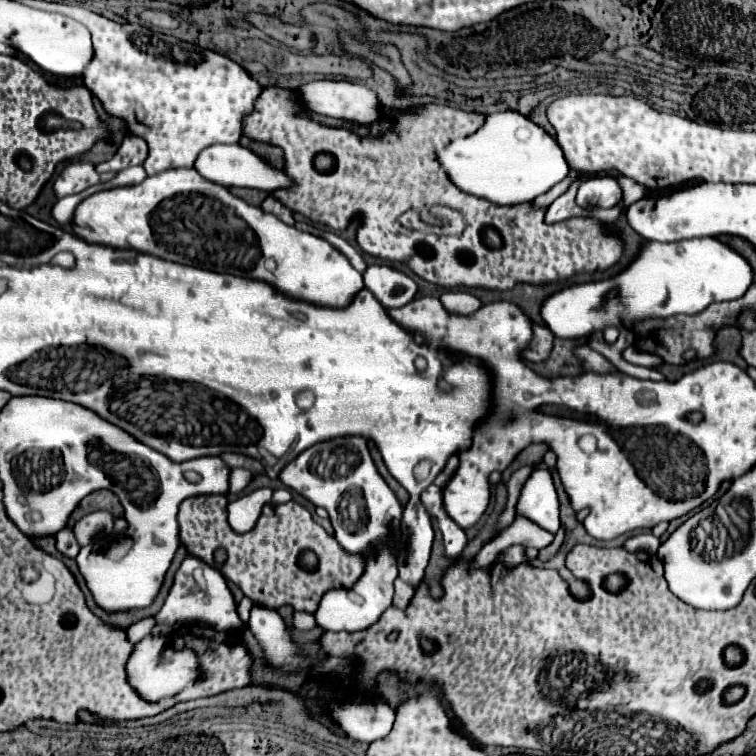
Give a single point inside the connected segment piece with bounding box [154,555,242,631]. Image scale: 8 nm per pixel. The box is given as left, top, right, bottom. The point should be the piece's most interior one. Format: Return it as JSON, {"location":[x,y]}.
{"location":[199,595]}

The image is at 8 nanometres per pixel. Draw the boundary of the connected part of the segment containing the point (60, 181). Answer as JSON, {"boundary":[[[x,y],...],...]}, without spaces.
{"boundary":[[[74,161],[62,169],[54,181],[54,195],[66,197],[88,189],[90,185],[100,183],[100,175],[94,171],[94,165],[88,161]]]}

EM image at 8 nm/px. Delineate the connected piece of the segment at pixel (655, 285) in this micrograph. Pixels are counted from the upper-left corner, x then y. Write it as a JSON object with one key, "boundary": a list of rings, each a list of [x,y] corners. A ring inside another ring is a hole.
{"boundary":[[[714,237],[686,239],[680,243],[646,241],[640,247],[638,259],[612,279],[580,283],[552,293],[544,299],[540,317],[556,337],[580,339],[592,331],[604,329],[606,325],[630,327],[634,321],[646,317],[700,313],[714,301],[732,301],[742,297],[752,285],[752,279],[754,273],[750,263],[730,245]],[[610,289],[618,289],[618,297],[606,301],[604,295]]]}

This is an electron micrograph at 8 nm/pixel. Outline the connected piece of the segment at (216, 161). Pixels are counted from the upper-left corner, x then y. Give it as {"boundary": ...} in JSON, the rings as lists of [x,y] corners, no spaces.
{"boundary":[[[212,145],[210,149],[204,149],[198,155],[194,167],[204,179],[218,183],[218,185],[224,185],[224,187],[248,187],[248,189],[268,191],[268,193],[294,187],[292,177],[288,177],[284,169],[270,165],[268,161],[258,157],[254,151],[250,151],[242,145]]]}

